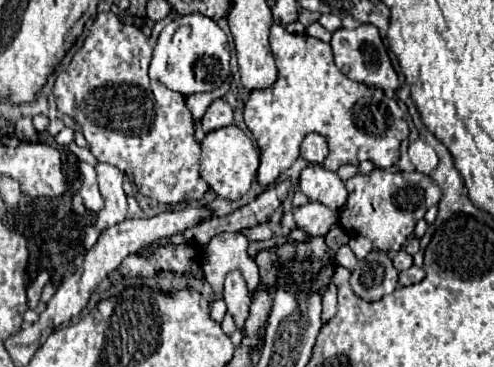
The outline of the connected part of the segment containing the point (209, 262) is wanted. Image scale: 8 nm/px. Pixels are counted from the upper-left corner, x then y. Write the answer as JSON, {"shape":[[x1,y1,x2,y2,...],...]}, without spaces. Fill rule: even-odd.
{"shape":[[218,233,210,239,202,255,202,271,206,281,212,285,216,297,222,297,222,283,228,271,240,269,248,291,254,291,260,283,258,267,248,255,248,239,234,233]]}

